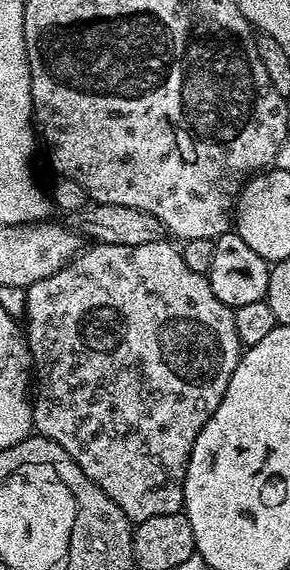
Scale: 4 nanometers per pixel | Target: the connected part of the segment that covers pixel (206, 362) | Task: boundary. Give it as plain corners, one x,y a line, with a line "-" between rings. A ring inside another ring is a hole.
166,239
157,241
156,243
143,243
140,247
116,247
115,245
94,243
86,247
90,249
83,248
78,256
73,257
60,271
56,271
54,275
48,275
48,279
40,279
40,283
32,283
25,290
26,315
24,318
24,336
26,344
30,347
32,377
36,382
36,392
33,394
32,404
34,406
34,429
36,430
37,436
47,437
56,443
60,443
60,447
64,447
64,451
68,451
68,455
72,455
76,467
80,467
80,471
84,471
84,475
88,475
88,479
92,479
92,483
96,483
101,487
108,495
108,499
112,499
112,503
116,503
116,507
120,507
120,511
124,511
124,515
132,523
137,523
144,519
152,519
155,515
172,515
173,513
183,512
184,483
186,482
186,472
188,471
190,456
192,455
192,447
196,443
196,439
200,435
204,423
208,423
208,419
214,414
216,407
220,407
220,399
224,399
224,391
228,391
228,383
232,379
232,371
236,371
238,360
242,358
244,352
244,347
236,335
234,310
230,309
224,303
220,303
220,299
216,299
216,295
212,295
209,276
190,270
184,264
179,246
177,244
169,245
169,243
174,244

